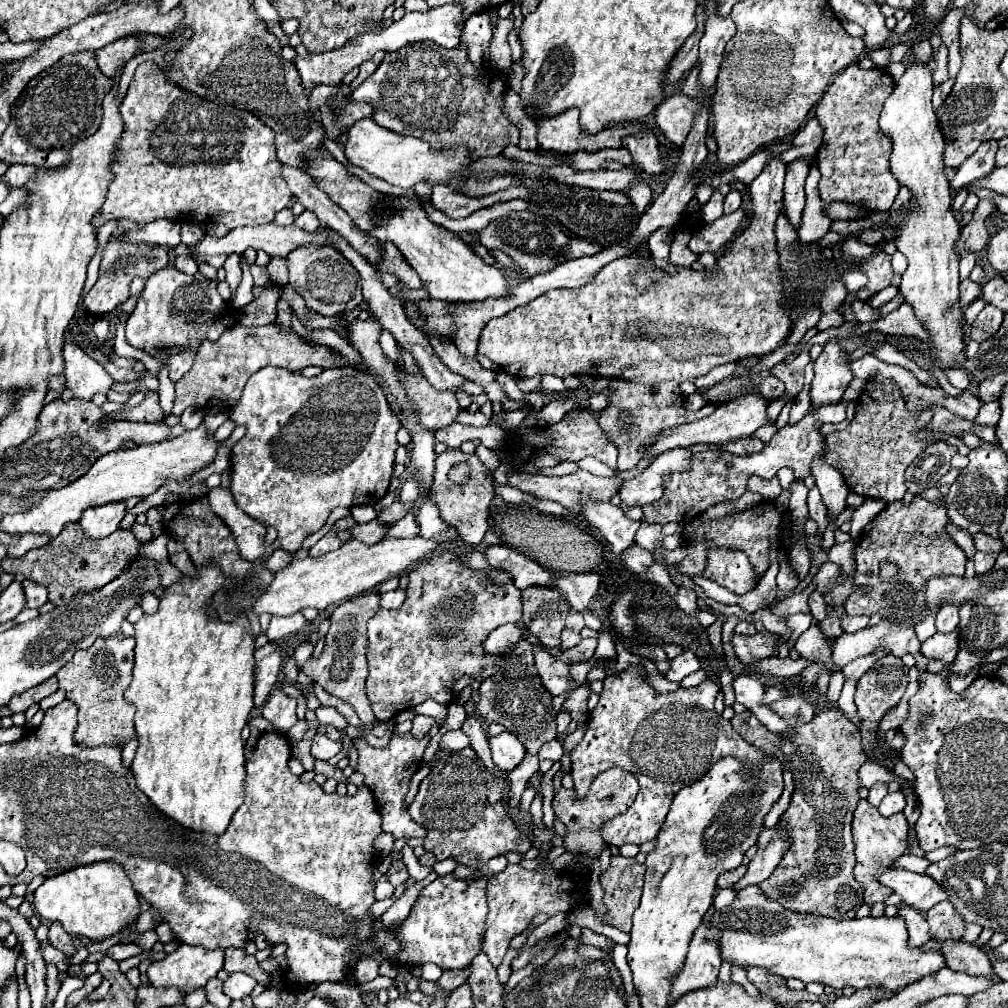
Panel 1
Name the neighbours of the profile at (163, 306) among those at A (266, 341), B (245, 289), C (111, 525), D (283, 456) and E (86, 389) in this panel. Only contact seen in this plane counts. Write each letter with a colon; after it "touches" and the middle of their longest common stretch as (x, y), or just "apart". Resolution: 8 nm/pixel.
A: touches (199, 344)
B: touches (233, 307)
C: apart
D: apart
E: apart

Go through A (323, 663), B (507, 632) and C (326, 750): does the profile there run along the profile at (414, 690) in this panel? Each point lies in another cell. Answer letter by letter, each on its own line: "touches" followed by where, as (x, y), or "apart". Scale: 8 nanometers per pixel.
A: touches (368, 666)
B: touches (489, 634)
C: apart

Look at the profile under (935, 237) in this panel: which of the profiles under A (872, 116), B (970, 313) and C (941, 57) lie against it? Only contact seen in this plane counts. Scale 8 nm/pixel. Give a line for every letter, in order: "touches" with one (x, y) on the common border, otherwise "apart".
A: touches (888, 137)
B: touches (963, 320)
C: touches (931, 73)

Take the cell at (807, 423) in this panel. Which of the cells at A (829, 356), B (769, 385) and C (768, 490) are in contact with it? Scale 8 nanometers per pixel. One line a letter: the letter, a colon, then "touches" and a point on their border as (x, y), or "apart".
A: touches (841, 397)
B: apart
C: touches (758, 478)

